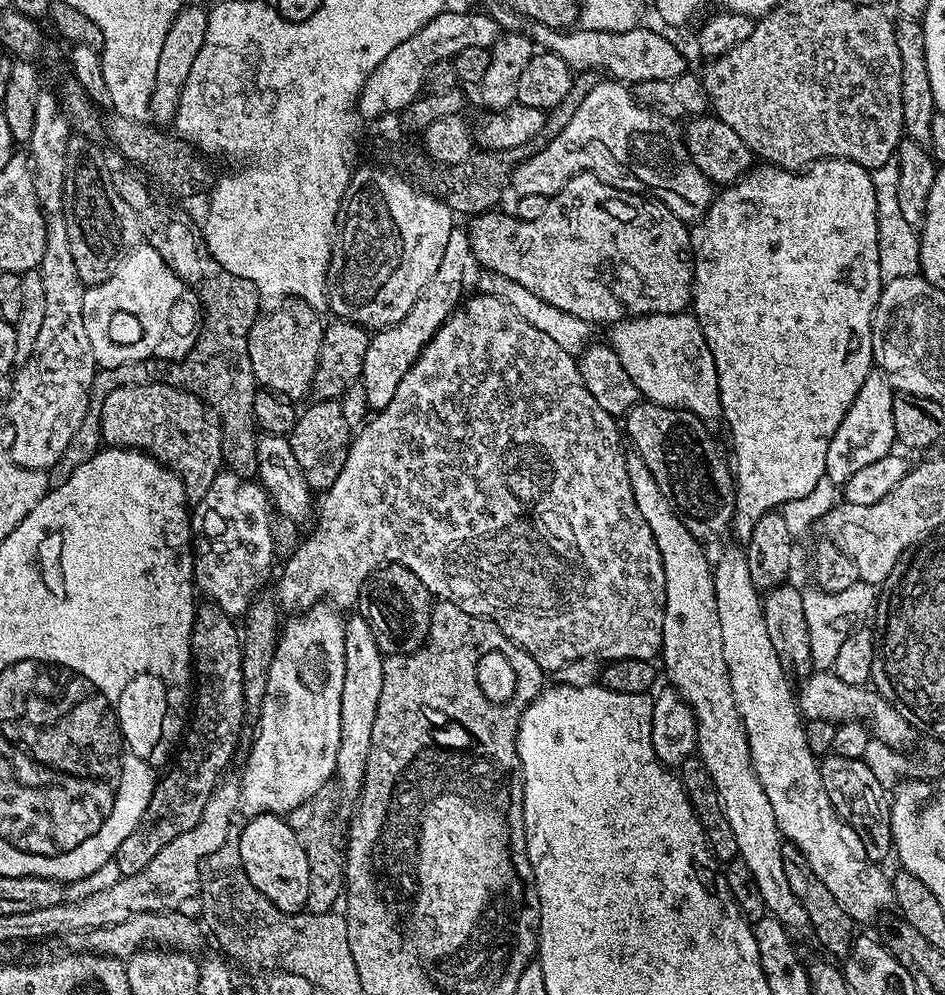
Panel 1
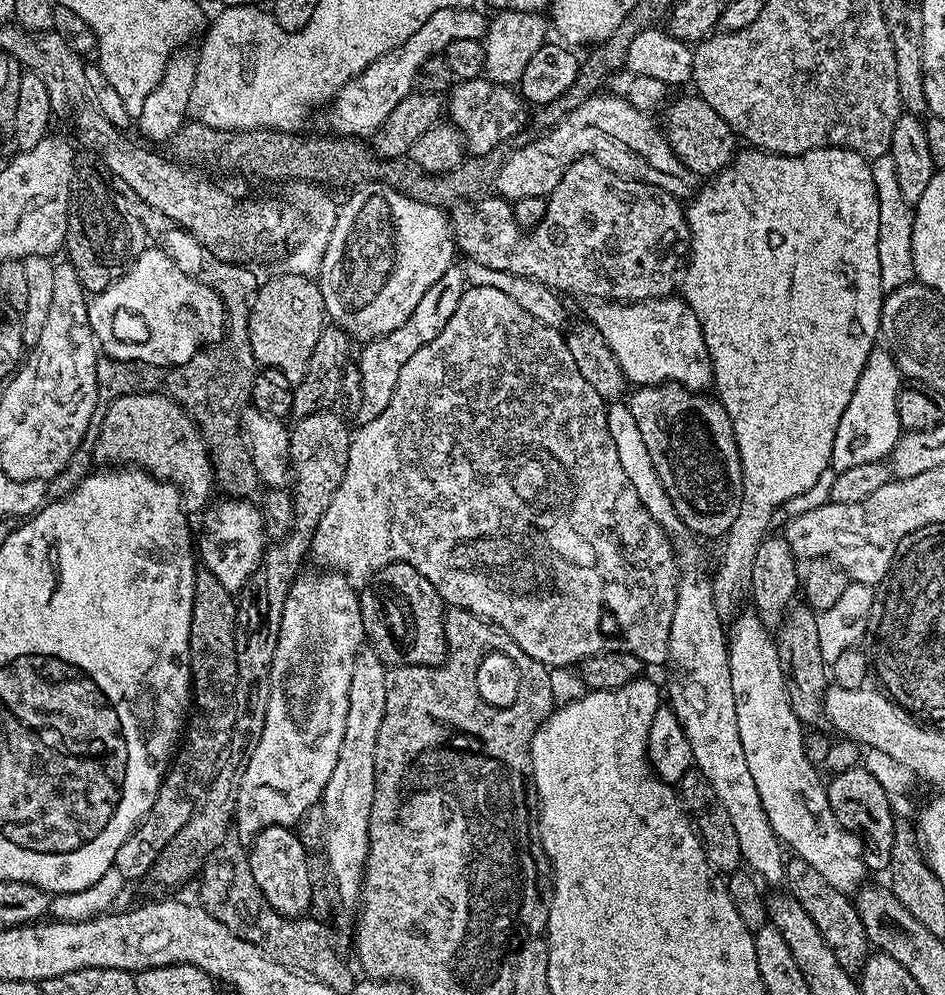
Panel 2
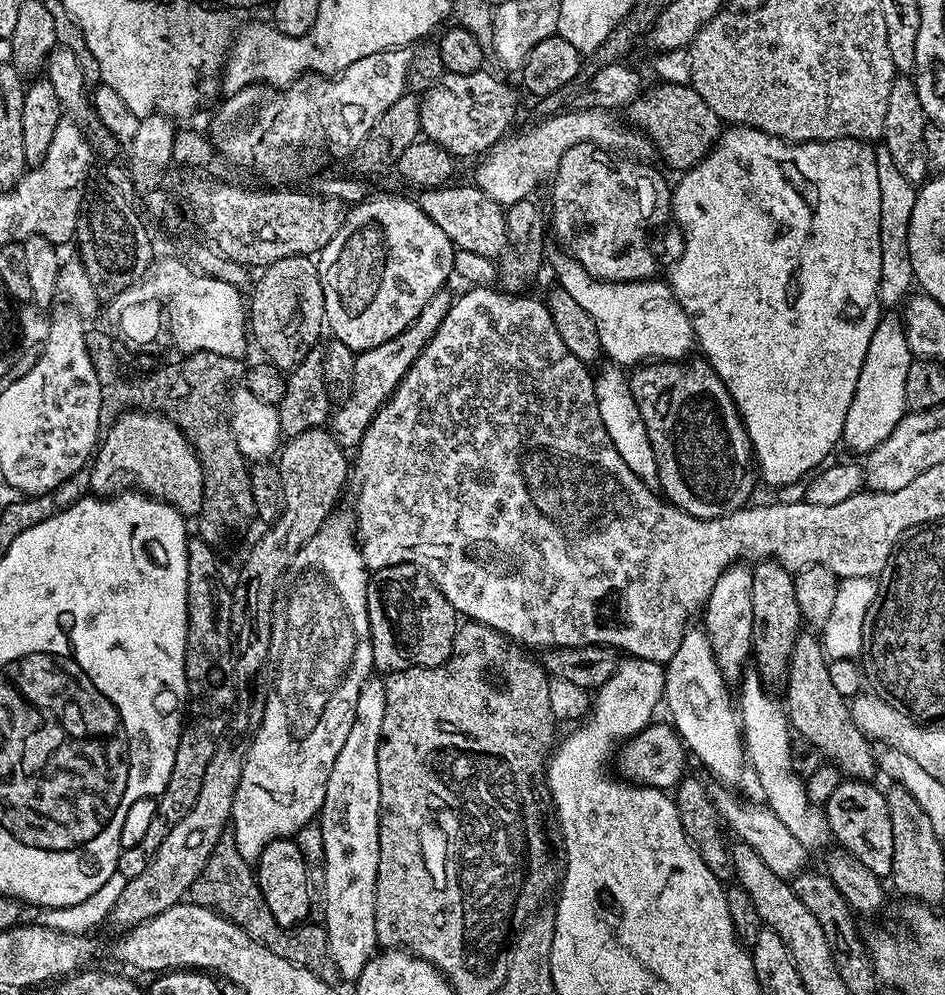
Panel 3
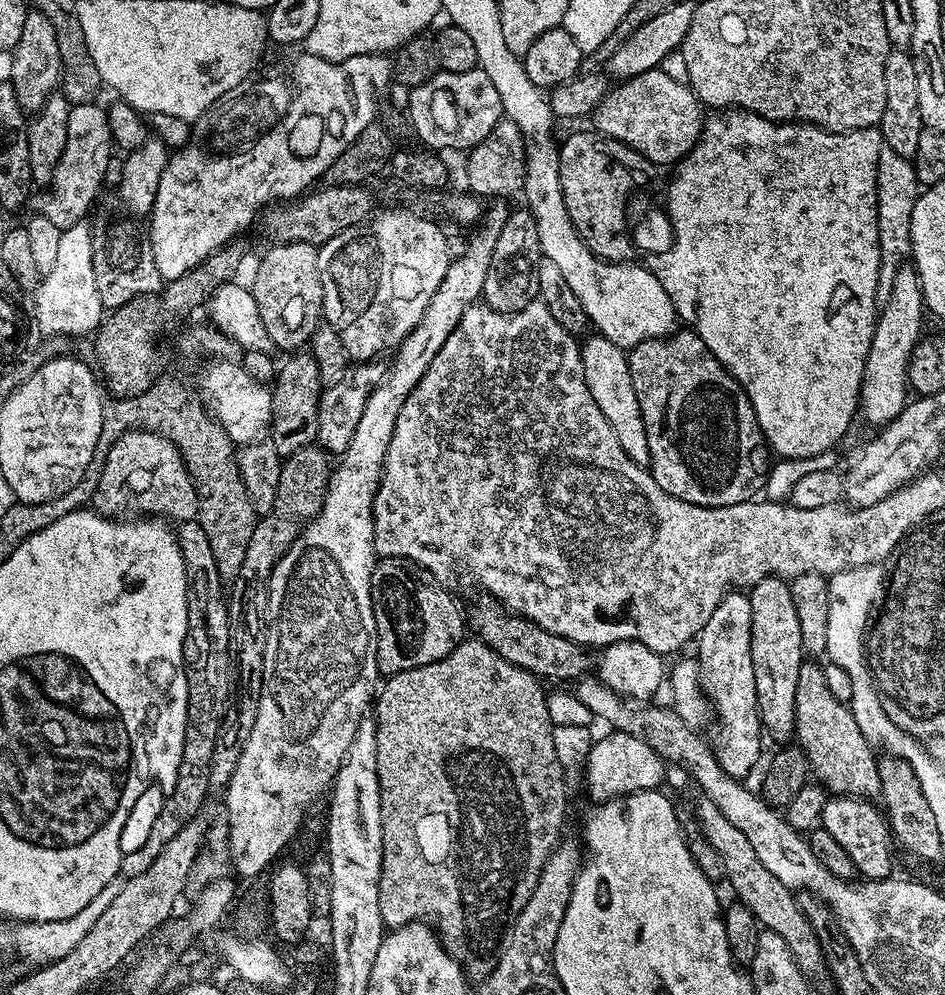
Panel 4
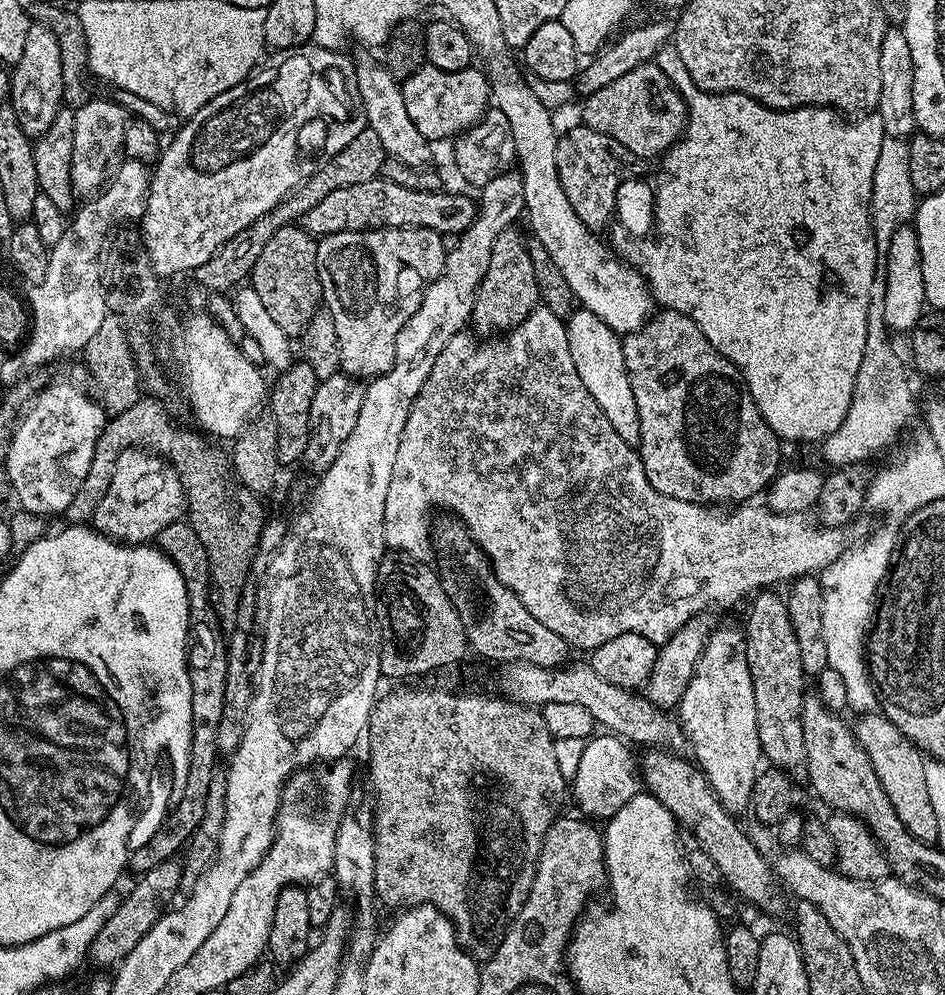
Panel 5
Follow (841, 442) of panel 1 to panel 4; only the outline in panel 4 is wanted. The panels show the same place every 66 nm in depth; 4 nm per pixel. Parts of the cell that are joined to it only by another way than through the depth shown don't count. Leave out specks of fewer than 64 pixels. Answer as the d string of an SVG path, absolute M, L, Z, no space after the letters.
M915 267L897 268L894 286L883 297L882 307L876 318L874 338L864 367L864 382L860 386L859 415L865 416L875 426L883 426L893 420L905 406L908 363L914 346L922 339L920 326L924 322L924 316L926 317L924 295Z

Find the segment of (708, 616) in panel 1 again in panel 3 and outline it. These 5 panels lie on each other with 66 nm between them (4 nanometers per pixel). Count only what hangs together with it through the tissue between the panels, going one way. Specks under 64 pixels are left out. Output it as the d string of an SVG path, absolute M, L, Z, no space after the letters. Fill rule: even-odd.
M611 362L595 373L596 401L598 414L602 414L602 426L606 426L606 434L610 434L610 442L614 442L614 450L618 450L622 462L634 470L634 474L644 484L652 486L658 481L658 462L654 458L654 446L650 446L650 434L646 434L646 422L642 422L642 414L638 410L638 402L634 402L632 385L623 367ZM692 626L685 632L678 650L674 650L674 658L670 658L664 668L664 698L663 703L668 704L670 723L684 741L684 747L692 752L704 763L704 768L710 775L724 786L736 786L736 783L746 772L746 753L742 739L742 729L738 719L738 708L734 698L728 694L730 686L722 678L718 670L718 662L714 658L714 650L710 646L708 636L703 627Z

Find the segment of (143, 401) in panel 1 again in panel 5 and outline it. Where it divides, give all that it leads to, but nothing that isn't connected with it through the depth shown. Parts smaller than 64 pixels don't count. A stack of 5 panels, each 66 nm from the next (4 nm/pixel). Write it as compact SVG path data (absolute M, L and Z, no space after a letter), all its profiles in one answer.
M128 448L118 458L110 486L106 486L106 494L102 494L90 524L112 540L143 544L155 541L170 522L185 519L187 507L188 500L175 466L155 452Z

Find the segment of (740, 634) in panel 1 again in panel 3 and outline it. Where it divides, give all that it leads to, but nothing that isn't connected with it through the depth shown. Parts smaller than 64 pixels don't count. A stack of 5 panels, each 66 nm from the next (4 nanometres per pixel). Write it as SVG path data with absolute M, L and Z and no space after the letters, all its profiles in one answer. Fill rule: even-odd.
M745 671L739 685L738 719L742 729L742 739L747 763L756 771L756 780L764 791L766 806L798 838L798 842L809 850L819 844L829 843L828 817L817 805L810 802L804 780L792 765L792 745L794 732L788 722L788 713L781 701L771 696L760 673ZM768 691L768 692L767 692ZM768 799L768 800L767 800Z

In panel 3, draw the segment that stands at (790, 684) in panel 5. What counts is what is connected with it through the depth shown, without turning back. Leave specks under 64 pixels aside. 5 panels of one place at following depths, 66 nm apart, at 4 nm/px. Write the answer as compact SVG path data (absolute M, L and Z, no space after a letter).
M774 558L761 560L752 568L750 602L754 602L754 626L751 655L754 657L755 671L760 673L760 679L768 686L783 685L787 681L794 642L802 631L798 597L794 595L795 581L795 575Z

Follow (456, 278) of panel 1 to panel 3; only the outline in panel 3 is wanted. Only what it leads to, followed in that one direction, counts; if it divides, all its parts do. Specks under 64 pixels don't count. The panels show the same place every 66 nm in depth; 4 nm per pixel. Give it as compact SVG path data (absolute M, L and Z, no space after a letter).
M448 290L434 294L434 298L430 298L430 302L418 314L418 318L414 318L414 322L410 322L410 326L406 326L406 330L402 330L400 336L390 338L390 342L382 342L382 346L374 346L356 356L353 386L349 396L339 401L337 408L340 409L337 412L335 409L330 416L330 431L345 450L359 449L362 438L376 420L376 415L396 392L396 387L400 385L410 366L420 357L420 351L428 345L430 338L434 338L442 318L446 318L450 310L453 299L453 293L448 293Z

